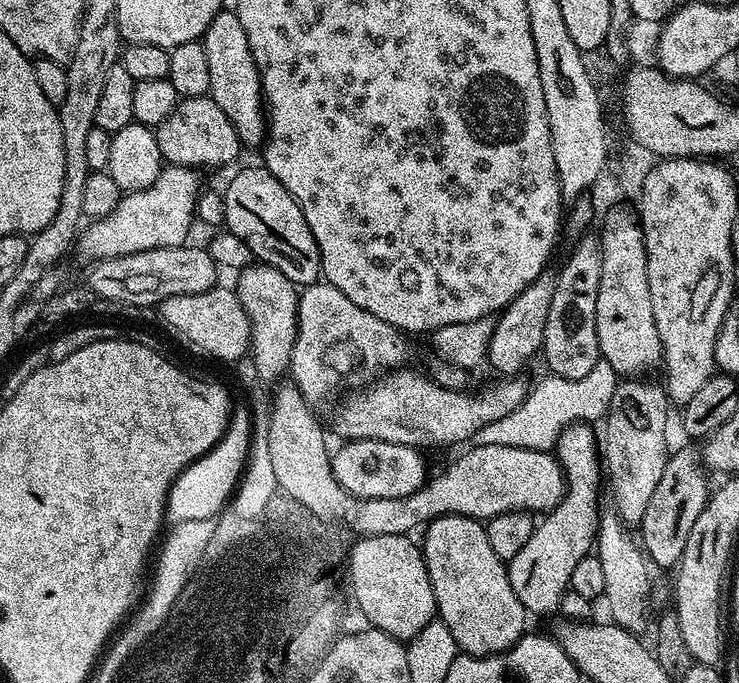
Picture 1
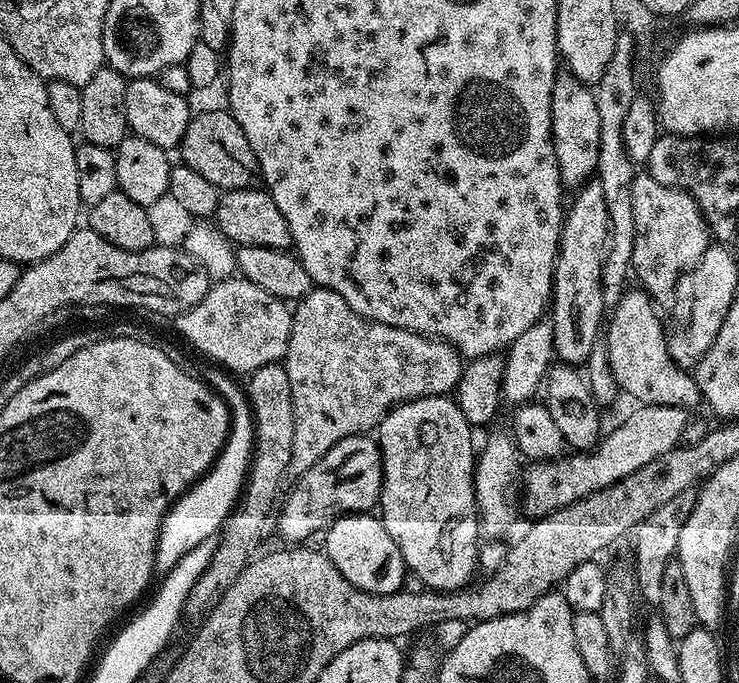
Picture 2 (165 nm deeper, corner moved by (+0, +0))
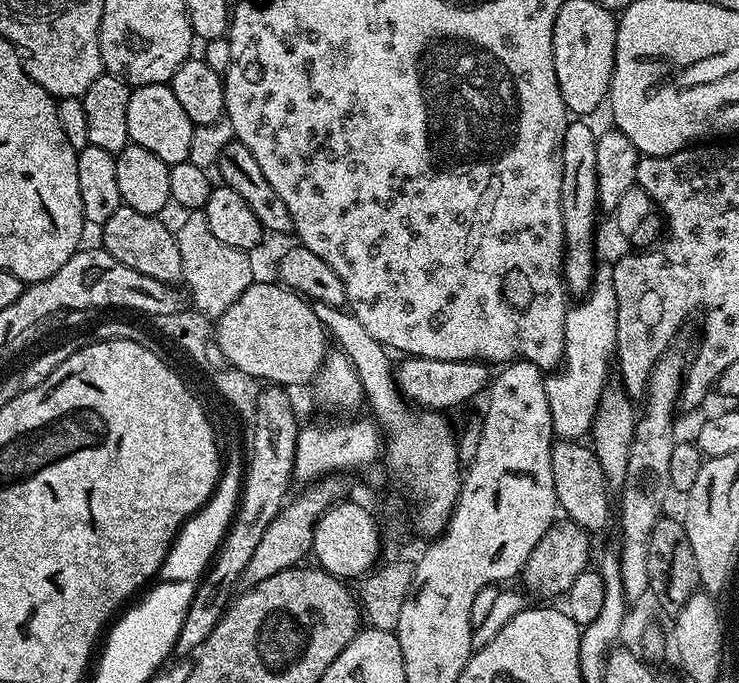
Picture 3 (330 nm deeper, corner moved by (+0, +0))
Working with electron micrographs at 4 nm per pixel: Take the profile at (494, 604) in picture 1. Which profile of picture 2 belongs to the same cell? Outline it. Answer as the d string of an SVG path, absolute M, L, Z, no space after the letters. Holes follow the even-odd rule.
M451 395L427 396L417 400L408 400L405 404L399 404L397 408L392 408L382 418L378 426L378 443L380 445L380 457L384 463L384 477L380 487L380 498L378 501L378 515L381 522L386 526L386 534L394 538L398 550L404 559L404 567L409 573L412 572L421 580L425 589L434 592L457 592L460 588L467 588L473 583L472 575L478 572L478 554L482 543L482 525L480 513L476 510L476 457L477 449L472 449L472 433L474 428L468 424L466 417L462 414L458 404Z

